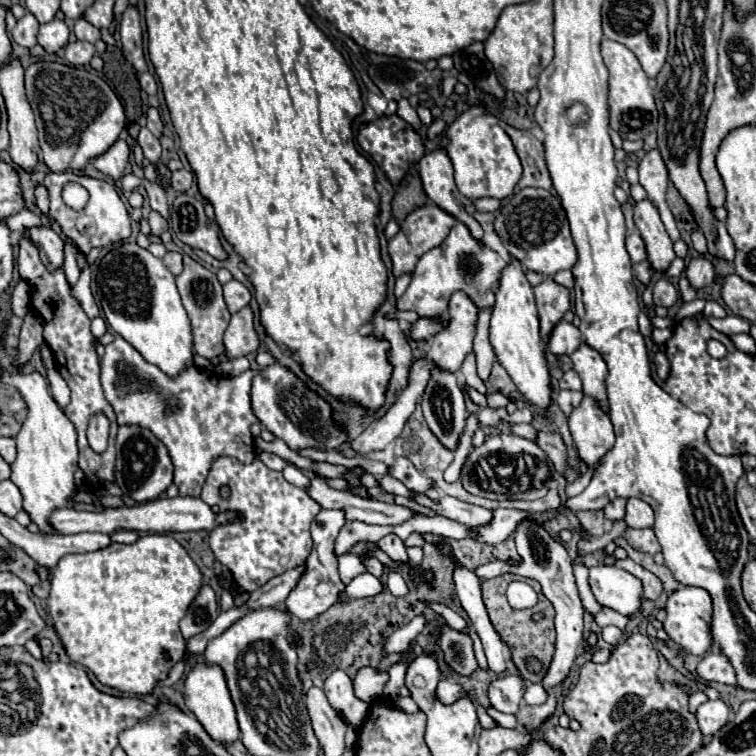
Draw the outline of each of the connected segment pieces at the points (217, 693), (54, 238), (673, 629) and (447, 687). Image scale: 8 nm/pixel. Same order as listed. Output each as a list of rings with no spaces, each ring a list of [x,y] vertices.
[[[199,661],[193,665],[193,669],[187,673],[185,683],[185,705],[187,709],[199,719],[199,723],[205,727],[205,731],[221,743],[231,743],[239,739],[239,725],[235,717],[235,705],[231,701],[231,693],[227,691],[227,679],[223,675],[223,669],[219,665],[207,665],[205,661]]]
[[[33,227],[29,229],[35,247],[39,249],[41,261],[49,271],[57,271],[63,267],[63,247],[65,241],[51,227]]]
[[[679,587],[673,591],[665,605],[667,617],[663,621],[663,629],[667,635],[687,653],[691,655],[703,655],[711,649],[711,633],[709,633],[709,621],[711,621],[711,597],[705,589],[699,587]]]
[[[447,677],[447,679],[443,679],[443,681],[437,685],[437,697],[439,697],[439,701],[445,703],[445,705],[453,703],[455,699],[459,699],[461,693],[465,693],[465,691],[463,691],[463,687],[461,687],[453,677]]]

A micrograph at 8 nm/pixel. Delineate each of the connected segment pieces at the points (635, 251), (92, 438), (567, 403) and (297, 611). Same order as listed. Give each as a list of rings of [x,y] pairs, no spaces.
[[[639,233],[627,235],[627,253],[631,255],[633,263],[639,263],[639,261],[643,261],[647,257],[647,249],[645,249],[645,243],[643,243]]]
[[[89,423],[87,439],[95,453],[103,453],[109,441],[109,423]]]
[[[559,391],[559,395],[557,395],[555,401],[557,401],[559,409],[565,415],[569,415],[581,403],[581,399],[583,399],[583,393],[581,391]]]
[[[339,509],[319,511],[317,517],[313,519],[313,523],[311,523],[313,551],[305,561],[307,573],[301,577],[299,585],[289,593],[289,597],[285,601],[285,607],[293,617],[303,619],[303,621],[315,619],[317,615],[327,611],[331,605],[341,601],[341,591],[345,589],[345,585],[343,585],[343,581],[339,579],[339,573],[337,573],[337,557],[333,555],[333,543],[335,543],[335,537],[339,535],[341,527],[345,525],[345,521],[347,521],[347,517]]]

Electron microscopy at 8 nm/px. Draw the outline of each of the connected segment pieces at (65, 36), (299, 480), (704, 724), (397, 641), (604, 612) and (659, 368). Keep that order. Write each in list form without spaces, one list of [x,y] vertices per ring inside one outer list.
[[[53,19],[45,25],[41,25],[41,33],[45,38],[45,53],[57,53],[59,49],[63,49],[69,41],[69,27],[65,25],[65,21]]]
[[[287,465],[285,469],[283,469],[283,477],[289,481],[289,483],[293,483],[293,485],[297,485],[297,487],[307,487],[309,485],[309,475],[305,475],[301,469],[297,469],[295,465]]]
[[[721,699],[708,700],[697,709],[699,729],[705,737],[717,733],[729,721],[729,707]]]
[[[417,615],[409,625],[401,627],[395,633],[391,633],[391,639],[387,639],[387,647],[383,647],[383,653],[391,655],[391,653],[403,653],[403,651],[407,651],[409,645],[413,643],[413,639],[423,631],[425,623],[427,623],[425,615]]]
[[[603,607],[601,611],[594,616],[594,619],[597,625],[601,628],[614,625],[619,627],[623,633],[625,633],[627,617],[613,611],[612,609]]]
[[[658,351],[654,354],[653,361],[656,365],[656,373],[662,380],[666,380],[670,374],[670,363],[664,352]]]

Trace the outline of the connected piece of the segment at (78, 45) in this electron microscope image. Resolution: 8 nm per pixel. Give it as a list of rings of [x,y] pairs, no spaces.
[[[73,41],[65,47],[65,59],[71,65],[87,65],[95,55],[95,47],[87,41]]]

